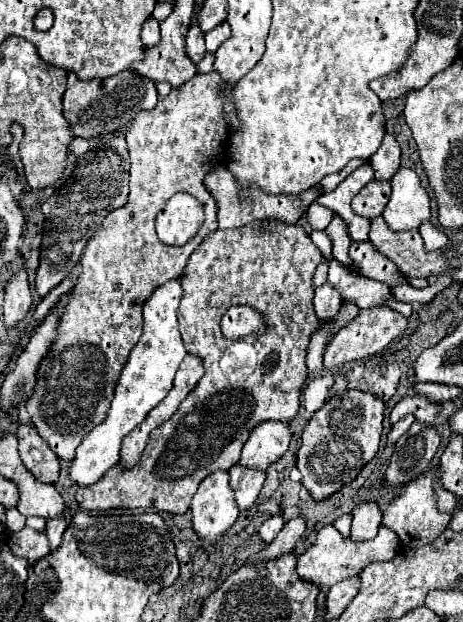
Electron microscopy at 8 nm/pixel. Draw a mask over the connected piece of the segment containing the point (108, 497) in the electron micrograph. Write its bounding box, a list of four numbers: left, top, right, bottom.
[76,220,322,516]

